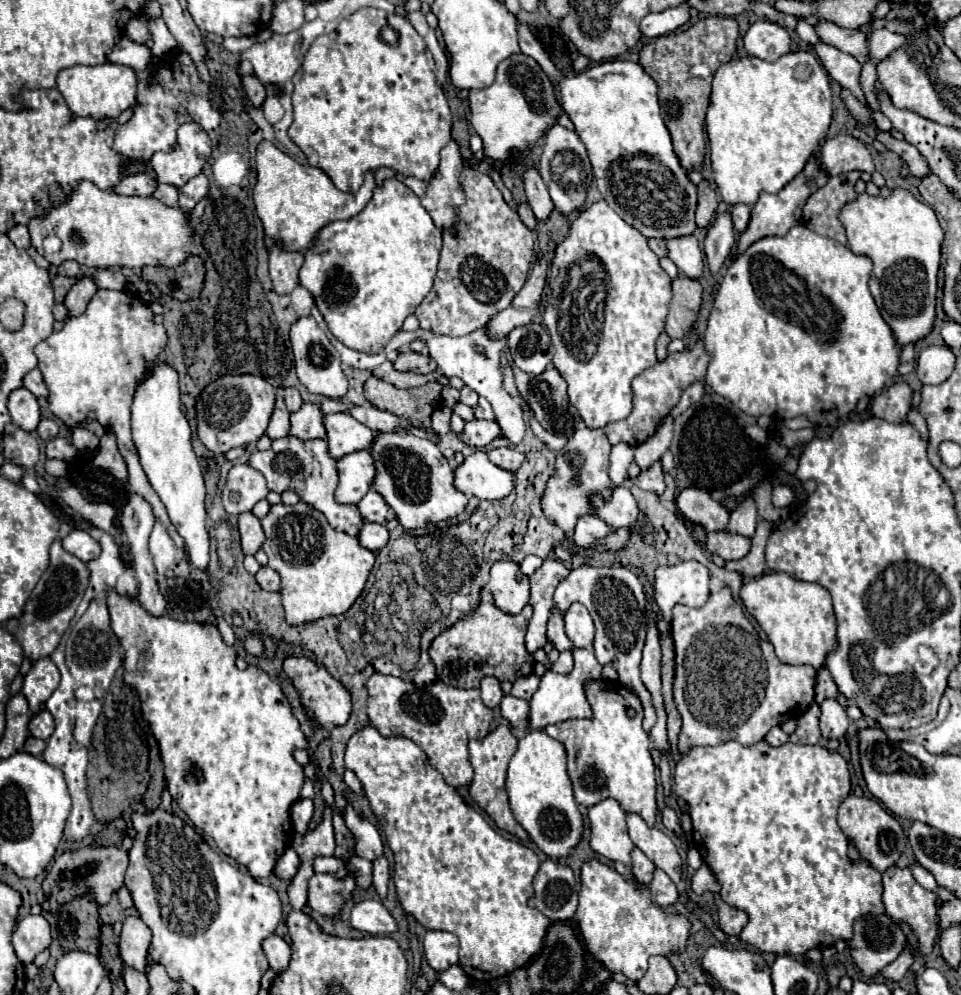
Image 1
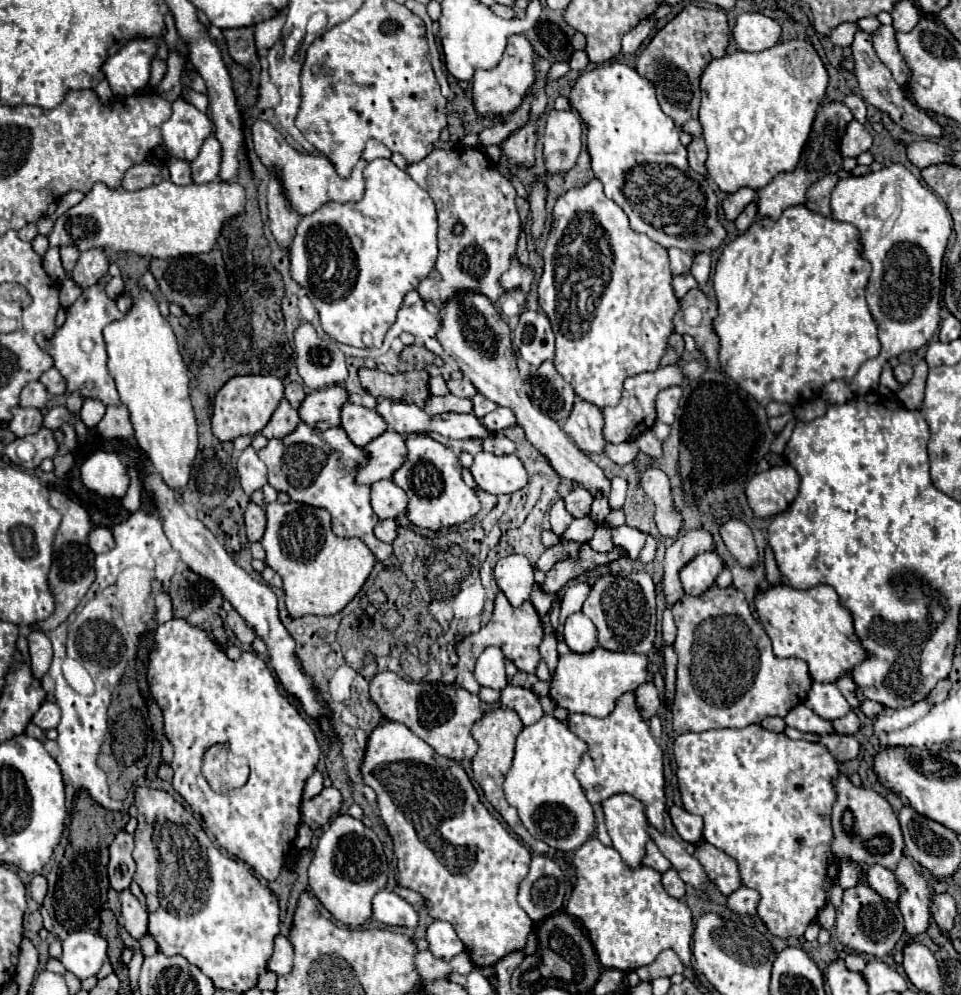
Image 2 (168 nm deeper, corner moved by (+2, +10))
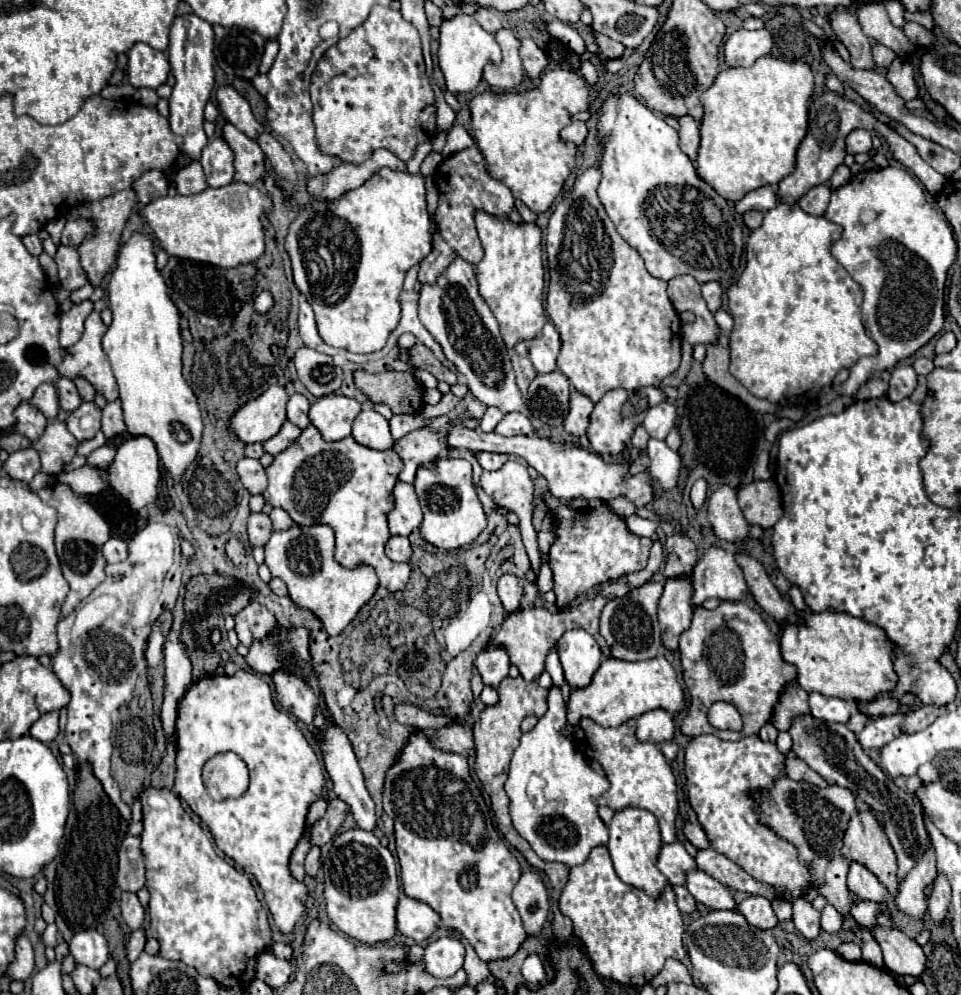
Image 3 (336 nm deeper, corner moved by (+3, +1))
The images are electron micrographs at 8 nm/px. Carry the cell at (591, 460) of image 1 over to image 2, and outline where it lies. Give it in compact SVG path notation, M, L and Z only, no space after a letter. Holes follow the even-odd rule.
M576 398L574 408L564 422L564 432L576 442L576 446L584 452L602 454L604 452L604 438L602 438L602 412L592 402Z

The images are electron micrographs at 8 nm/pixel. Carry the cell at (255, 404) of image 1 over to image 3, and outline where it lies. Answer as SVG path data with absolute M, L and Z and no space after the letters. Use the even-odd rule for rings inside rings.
M271 385L257 399L243 403L231 417L231 433L243 443L263 443L271 439L285 423L285 405L289 395L283 387Z

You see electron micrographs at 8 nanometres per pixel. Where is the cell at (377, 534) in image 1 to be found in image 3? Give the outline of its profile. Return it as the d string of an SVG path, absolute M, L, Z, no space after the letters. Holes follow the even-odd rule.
M393 535L387 545L385 545L385 555L393 561L409 561L411 555L411 545L407 537L397 537Z

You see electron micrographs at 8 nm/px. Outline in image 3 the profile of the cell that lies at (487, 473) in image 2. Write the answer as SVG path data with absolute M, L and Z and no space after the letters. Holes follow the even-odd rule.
M509 459L501 469L497 471L483 471L481 475L481 487L483 491L497 503L497 505L503 505L503 507L509 507L513 509L517 515L519 515L519 525L521 525L521 535L523 535L523 543L525 543L525 549L527 549L527 555L531 559L531 565L533 565L533 571L539 573L539 559L541 559L541 551L539 551L539 545L537 545L537 533L531 525L531 513L533 513L533 483L531 483L531 477L527 473L527 467L523 463L519 463L517 459Z

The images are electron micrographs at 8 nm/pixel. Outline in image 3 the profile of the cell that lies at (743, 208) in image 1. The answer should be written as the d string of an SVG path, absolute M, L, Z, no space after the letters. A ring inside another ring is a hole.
M747 211L743 215L743 221L745 221L745 227L749 231L755 231L761 225L761 221L763 221L763 213L761 211Z

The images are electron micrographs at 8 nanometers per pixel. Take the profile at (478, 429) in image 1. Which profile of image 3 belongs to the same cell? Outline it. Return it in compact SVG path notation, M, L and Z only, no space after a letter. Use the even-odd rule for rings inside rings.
M507 413L503 417L503 421L497 423L495 433L505 435L505 437L513 437L513 435L535 435L535 429L531 425L531 421L521 415L521 413Z

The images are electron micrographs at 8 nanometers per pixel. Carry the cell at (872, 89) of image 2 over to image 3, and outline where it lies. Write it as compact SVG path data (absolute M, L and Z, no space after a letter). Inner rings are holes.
M833 11L831 27L837 39L849 49L851 65L855 69L877 69L871 55L871 39L861 31L861 25L855 15L849 15L845 11Z

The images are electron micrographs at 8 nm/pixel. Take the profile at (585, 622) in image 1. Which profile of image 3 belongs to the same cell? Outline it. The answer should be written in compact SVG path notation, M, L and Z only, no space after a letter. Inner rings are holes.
M585 629L565 631L557 641L557 653L565 671L565 679L571 687L589 685L593 673L603 661L603 653L595 637Z

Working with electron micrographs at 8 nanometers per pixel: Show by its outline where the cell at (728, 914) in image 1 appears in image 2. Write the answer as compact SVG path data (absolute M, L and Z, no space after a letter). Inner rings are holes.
M740 886L734 894L728 896L728 908L738 914L756 914L758 908L758 892L748 886Z

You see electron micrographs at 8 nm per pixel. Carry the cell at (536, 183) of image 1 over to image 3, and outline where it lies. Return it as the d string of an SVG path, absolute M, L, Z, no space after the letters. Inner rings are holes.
M523 39L521 41L521 59L523 59L523 69L529 79L537 79L545 67L547 67L547 57L545 53L533 43L533 39Z

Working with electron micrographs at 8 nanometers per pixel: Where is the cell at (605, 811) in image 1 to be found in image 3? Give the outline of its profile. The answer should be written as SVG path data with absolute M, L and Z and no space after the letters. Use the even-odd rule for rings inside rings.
M633 807L615 811L609 823L609 841L607 841L607 849L611 853L615 871L621 881L645 891L649 897L657 897L667 885L667 879L655 867L657 851L661 849L661 845L663 843L659 835L659 825L653 813L645 809L633 809Z

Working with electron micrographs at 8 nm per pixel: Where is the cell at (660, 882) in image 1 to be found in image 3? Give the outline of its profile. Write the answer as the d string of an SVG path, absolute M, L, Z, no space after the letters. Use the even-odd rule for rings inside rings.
M675 885L673 891L677 895L677 907L679 907L679 911L681 913L691 913L695 909L695 899L691 897L691 893L685 887L681 887L681 885Z

